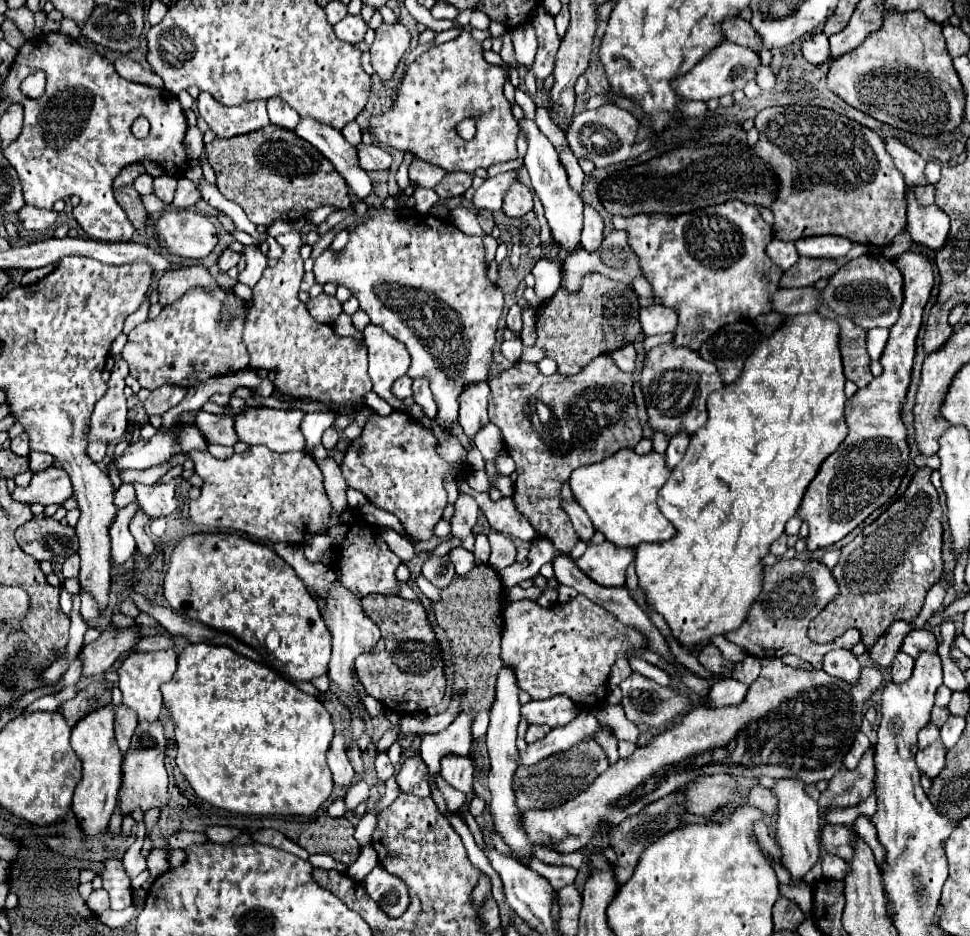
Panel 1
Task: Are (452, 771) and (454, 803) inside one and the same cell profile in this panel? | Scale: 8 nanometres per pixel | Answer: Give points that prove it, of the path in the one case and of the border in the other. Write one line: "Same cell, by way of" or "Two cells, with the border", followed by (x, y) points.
Two cells, with the border (440, 772), (441, 775), (444, 777), (445, 781), (447, 781), (447, 783), (451, 785), (451, 787), (454, 787), (455, 789), (462, 791), (468, 798)

